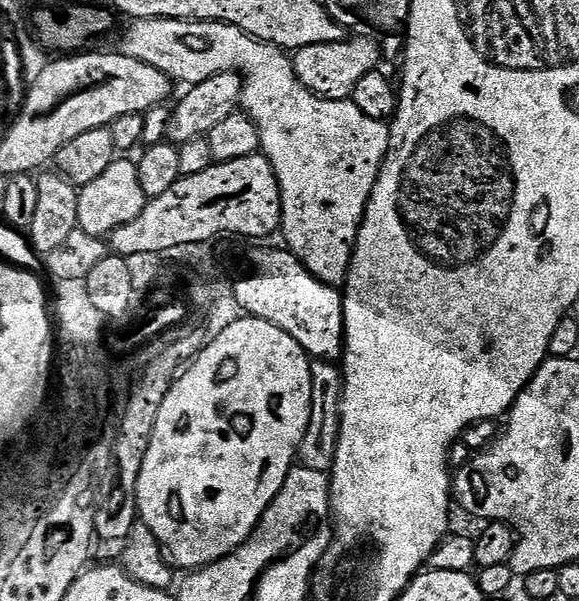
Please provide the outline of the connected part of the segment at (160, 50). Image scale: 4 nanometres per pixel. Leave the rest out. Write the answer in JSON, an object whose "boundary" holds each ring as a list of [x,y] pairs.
{"boundary":[[[139,18],[132,23],[133,26],[121,38],[120,53],[131,56],[135,60],[143,60],[143,64],[151,64],[151,68],[159,68],[159,72],[163,72],[168,78],[172,78],[174,83],[196,84],[207,80],[216,74],[222,74],[228,70],[232,70],[241,75],[243,85],[241,87],[241,104],[240,109],[248,114],[250,120],[254,122],[261,133],[260,153],[273,166],[273,171],[277,177],[277,183],[281,189],[281,229],[280,233],[285,234],[284,245],[301,261],[307,268],[307,272],[311,272],[311,276],[315,276],[323,284],[328,286],[344,287],[345,277],[349,274],[349,265],[353,259],[353,249],[357,243],[357,233],[361,228],[361,221],[365,215],[367,204],[371,200],[371,194],[375,188],[375,184],[379,180],[379,172],[385,163],[385,157],[389,151],[389,128],[390,123],[380,122],[379,120],[371,120],[371,116],[366,116],[364,112],[359,112],[359,108],[355,108],[352,100],[342,100],[340,98],[323,98],[316,94],[314,90],[309,90],[299,80],[299,76],[293,67],[293,59],[286,51],[279,49],[272,42],[261,42],[258,38],[252,38],[247,32],[243,32],[239,28],[235,28],[226,22],[190,22],[184,18]]]}

